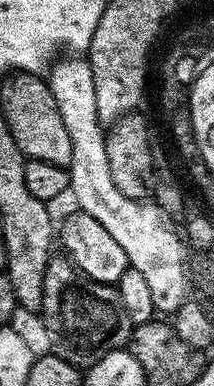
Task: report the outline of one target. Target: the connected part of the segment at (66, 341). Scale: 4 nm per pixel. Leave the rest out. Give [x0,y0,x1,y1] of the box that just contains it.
[43,256,133,368]

